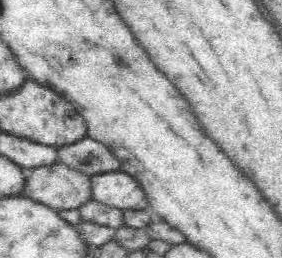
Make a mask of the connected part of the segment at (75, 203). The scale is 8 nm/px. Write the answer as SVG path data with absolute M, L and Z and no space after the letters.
M57 163L28 172L25 193L33 201L58 209L78 209L93 199L90 175Z

